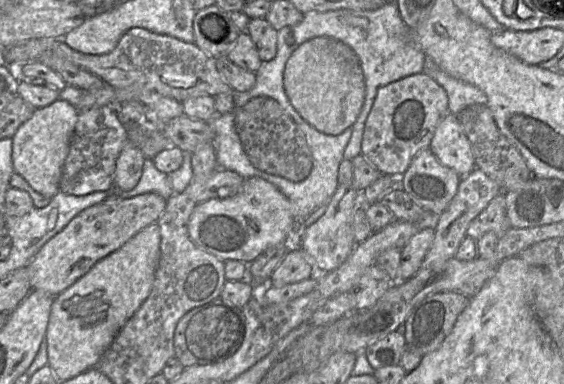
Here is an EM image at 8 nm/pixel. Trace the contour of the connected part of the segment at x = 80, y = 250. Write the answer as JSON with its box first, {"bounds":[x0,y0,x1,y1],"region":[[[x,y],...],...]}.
{"bounds":[27,192,167,296],"region":[[[150,192],[132,198],[112,195],[76,215],[69,224],[38,251],[27,265],[33,290],[44,290],[57,296],[85,275],[98,261],[122,247],[129,239],[146,226],[157,222],[166,208],[167,200],[158,193]]]}

